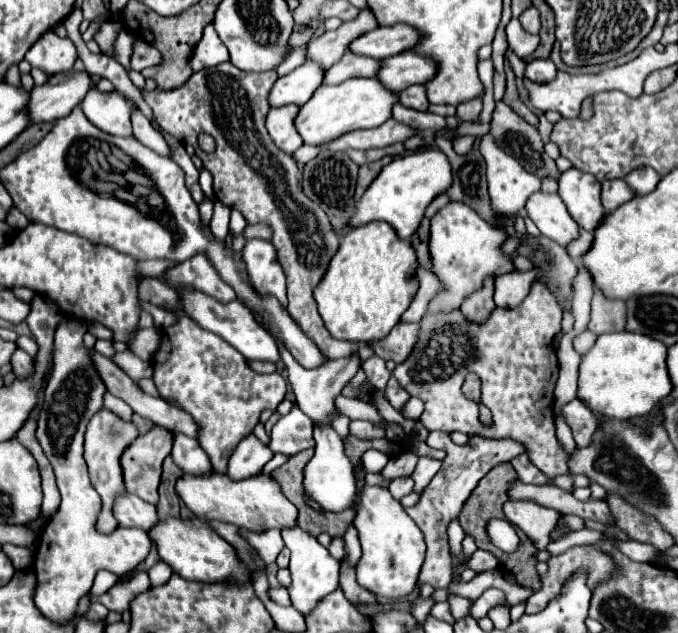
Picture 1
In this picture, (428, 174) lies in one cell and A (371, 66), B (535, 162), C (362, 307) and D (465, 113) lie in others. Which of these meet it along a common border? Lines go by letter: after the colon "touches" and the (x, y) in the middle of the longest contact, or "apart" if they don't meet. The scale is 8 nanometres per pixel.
A: apart
B: apart
C: touches (387, 223)
D: apart

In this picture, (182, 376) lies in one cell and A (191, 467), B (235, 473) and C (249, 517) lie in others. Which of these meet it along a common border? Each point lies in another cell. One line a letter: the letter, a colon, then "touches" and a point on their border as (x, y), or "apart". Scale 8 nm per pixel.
A: touches (205, 453)
B: touches (234, 449)
C: touches (219, 473)

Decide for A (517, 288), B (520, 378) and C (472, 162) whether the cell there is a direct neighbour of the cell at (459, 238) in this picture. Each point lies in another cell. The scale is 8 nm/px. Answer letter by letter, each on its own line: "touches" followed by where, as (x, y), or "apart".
A: touches (504, 273)
B: touches (443, 310)
C: touches (481, 217)

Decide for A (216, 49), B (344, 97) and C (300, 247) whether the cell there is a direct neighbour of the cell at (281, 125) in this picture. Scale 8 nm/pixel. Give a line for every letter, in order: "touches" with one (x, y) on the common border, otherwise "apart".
A: apart
B: touches (295, 126)
C: touches (271, 136)

